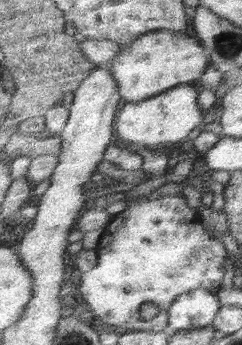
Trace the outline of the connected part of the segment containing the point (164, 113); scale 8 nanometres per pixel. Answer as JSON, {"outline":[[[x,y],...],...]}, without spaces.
{"outline":[[[182,83],[145,101],[128,102],[116,122],[119,136],[128,143],[154,149],[179,145],[196,127],[206,123],[206,114],[200,105],[200,95],[195,83]]]}

